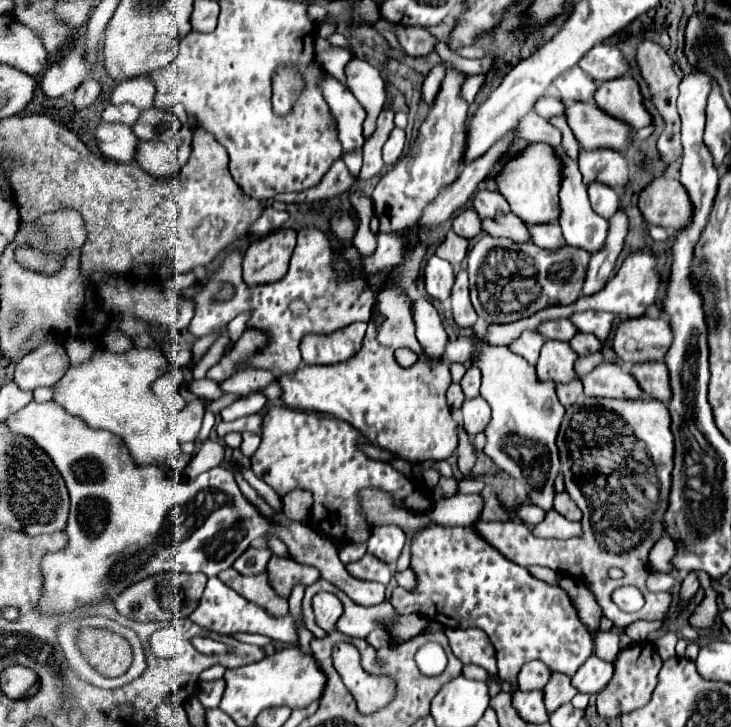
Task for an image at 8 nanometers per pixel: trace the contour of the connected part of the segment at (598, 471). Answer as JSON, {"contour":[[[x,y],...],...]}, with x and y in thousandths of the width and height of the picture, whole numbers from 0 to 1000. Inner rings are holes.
{"contour":[[[807,546],[791,552],[774,565],[774,574],[766,585],[763,620],[774,678],[796,706],[804,706],[796,714],[799,739],[774,744],[739,741],[731,739],[728,730],[711,717],[654,717],[654,730],[689,766],[703,763],[706,777],[741,777],[802,799],[824,835],[824,846],[832,849],[843,862],[859,862],[873,851],[908,851],[919,835],[917,816],[889,816],[881,802],[886,794],[886,758],[908,736],[906,711],[914,697],[917,675],[922,604],[917,596],[917,568],[911,557],[889,546]],[[793,568],[804,574],[799,582],[791,579]],[[793,695],[810,695],[810,711],[807,700],[796,700]],[[788,774],[796,785],[788,785]],[[834,780],[848,780],[856,794],[848,799],[832,799]],[[854,805],[873,807],[881,818],[884,829],[876,840],[854,843],[840,832],[837,813]]]}

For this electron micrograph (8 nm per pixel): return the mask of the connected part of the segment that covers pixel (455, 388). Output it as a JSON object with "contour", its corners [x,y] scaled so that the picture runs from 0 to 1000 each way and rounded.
{"contour":[[[618,527],[618,530],[613,532],[610,549],[613,549],[613,557],[616,557],[618,565],[627,565],[627,563],[629,563],[629,557],[632,557],[632,552],[635,552],[635,541],[632,541],[632,535],[629,535],[627,527]]]}

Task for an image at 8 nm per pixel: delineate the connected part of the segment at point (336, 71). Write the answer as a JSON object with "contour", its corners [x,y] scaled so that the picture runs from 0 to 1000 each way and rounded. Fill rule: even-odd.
{"contour":[[[449,65],[438,73],[432,73],[432,84],[457,106],[462,106],[466,114],[473,116],[473,105],[471,100],[471,89],[482,81],[479,67],[476,65]]]}

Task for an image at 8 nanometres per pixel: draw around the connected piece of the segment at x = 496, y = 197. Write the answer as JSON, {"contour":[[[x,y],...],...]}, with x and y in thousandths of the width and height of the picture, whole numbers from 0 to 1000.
{"contour":[[[659,260],[648,268],[646,285],[657,298],[679,298],[679,296],[687,296],[687,293],[698,290],[692,274],[684,265],[665,263],[665,260]]]}

